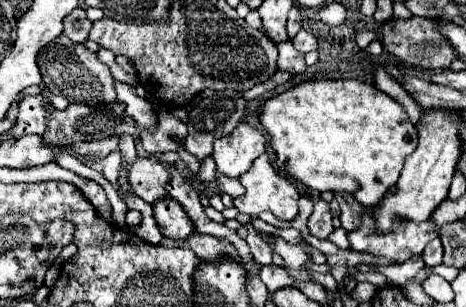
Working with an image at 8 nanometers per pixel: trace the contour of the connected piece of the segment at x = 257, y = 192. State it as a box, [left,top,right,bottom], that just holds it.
[234,154,300,220]

